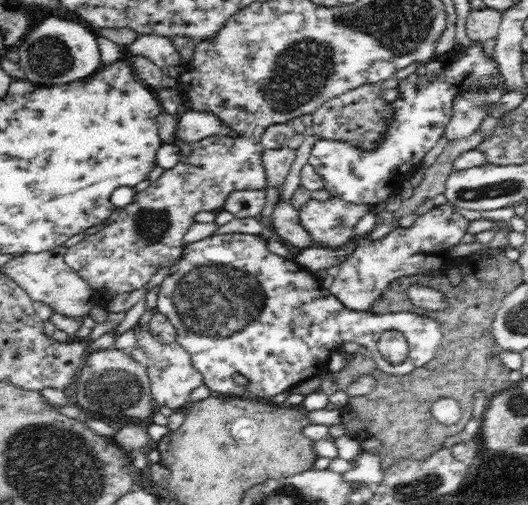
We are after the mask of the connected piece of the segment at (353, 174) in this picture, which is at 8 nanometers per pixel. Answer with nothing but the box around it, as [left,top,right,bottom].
[308,41,504,205]

